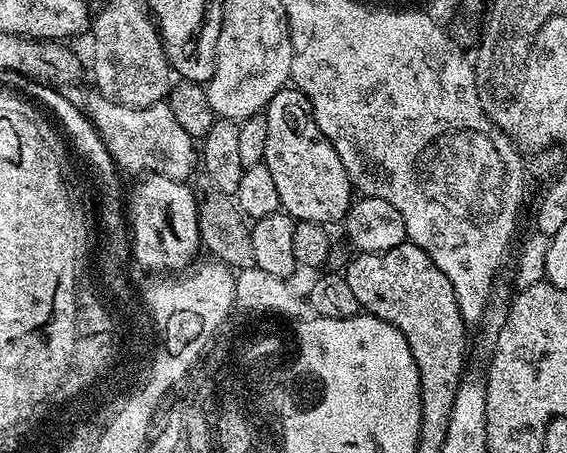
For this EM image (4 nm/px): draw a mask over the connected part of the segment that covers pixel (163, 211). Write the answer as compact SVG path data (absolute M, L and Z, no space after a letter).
M144 174L136 183L139 184L132 191L130 188L125 203L129 212L134 262L140 263L147 271L155 271L151 273L186 272L196 262L195 254L201 251L196 192L192 188L190 191L184 180L164 175Z

